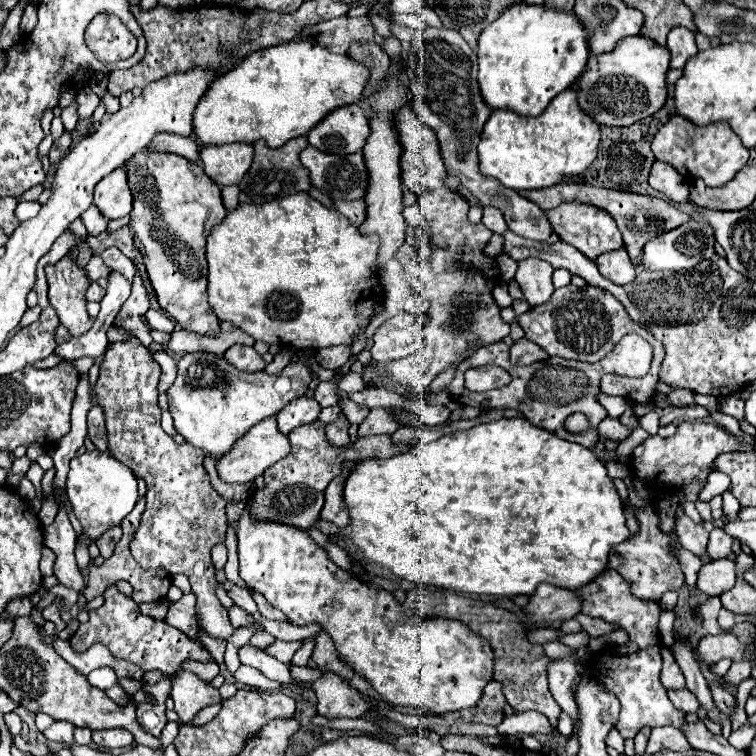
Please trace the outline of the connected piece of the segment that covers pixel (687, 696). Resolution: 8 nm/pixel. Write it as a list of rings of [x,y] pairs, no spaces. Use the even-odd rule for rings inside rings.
[[[671,688],[671,690],[667,690],[667,696],[683,712],[697,712],[697,708],[699,708],[697,698],[693,698],[693,694],[687,688],[679,688],[679,690]]]

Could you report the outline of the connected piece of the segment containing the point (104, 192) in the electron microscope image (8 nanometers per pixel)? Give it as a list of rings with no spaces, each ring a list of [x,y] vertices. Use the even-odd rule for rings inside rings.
[[[125,166],[113,170],[113,174],[105,176],[95,190],[95,206],[109,220],[127,216],[133,208],[133,194],[127,184]]]

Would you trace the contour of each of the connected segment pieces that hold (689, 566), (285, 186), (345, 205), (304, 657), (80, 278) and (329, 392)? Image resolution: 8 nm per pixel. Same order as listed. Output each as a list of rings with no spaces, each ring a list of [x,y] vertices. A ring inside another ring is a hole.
[[[676,541],[676,548],[679,548],[679,564],[681,564],[681,570],[685,574],[685,586],[687,590],[695,590],[695,580],[697,580],[697,572],[699,572],[699,566],[703,564],[701,560],[697,560],[695,554],[691,554],[689,550],[685,552],[685,548],[681,546],[679,541]]]
[[[293,138],[283,148],[273,150],[265,142],[257,140],[253,144],[255,148],[255,160],[251,168],[247,170],[245,178],[239,182],[239,204],[265,204],[279,196],[289,196],[297,192],[307,192],[311,188],[309,172],[299,162],[299,152],[307,146],[307,138]]]
[[[333,200],[333,206],[347,218],[351,220],[353,224],[361,226],[361,222],[365,220],[365,202],[363,200],[353,200],[353,202],[337,202]]]
[[[313,638],[303,640],[303,646],[295,652],[295,656],[293,656],[291,662],[293,662],[295,666],[305,666],[307,660],[311,658],[311,654],[313,654],[313,648],[315,648],[315,640],[313,640]]]
[[[63,256],[57,264],[45,266],[45,276],[49,282],[49,304],[55,308],[59,322],[71,336],[87,332],[93,322],[85,310],[85,292],[91,284],[85,268],[75,258]]]
[[[335,376],[333,382],[319,382],[319,386],[315,388],[315,400],[319,402],[321,408],[339,404],[339,400],[337,400],[337,380],[339,378],[341,376]]]

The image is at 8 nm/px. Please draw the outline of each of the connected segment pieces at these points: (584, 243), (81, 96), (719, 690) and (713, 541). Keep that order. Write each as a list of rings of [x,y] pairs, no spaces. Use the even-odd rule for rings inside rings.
[[[563,202],[561,206],[549,210],[547,218],[551,220],[555,232],[559,234],[559,238],[563,242],[575,246],[591,260],[595,260],[597,254],[603,254],[605,250],[619,250],[623,246],[623,238],[621,238],[617,224],[605,210],[601,210],[597,206],[587,206],[581,202]]]
[[[83,88],[79,94],[77,94],[77,112],[79,112],[79,118],[91,118],[93,110],[97,108],[99,104],[99,98],[95,96],[95,92],[91,88]]]
[[[711,682],[709,684],[711,688],[711,694],[713,694],[713,702],[715,702],[715,706],[723,712],[723,714],[727,714],[727,716],[731,716],[731,712],[733,712],[733,704],[735,704],[735,696],[727,690],[727,688],[723,688],[719,682]]]
[[[713,528],[711,534],[709,534],[709,546],[707,546],[707,552],[705,556],[701,556],[703,562],[709,562],[709,560],[719,560],[719,558],[725,558],[731,554],[731,536],[727,534],[721,534],[721,528]]]

